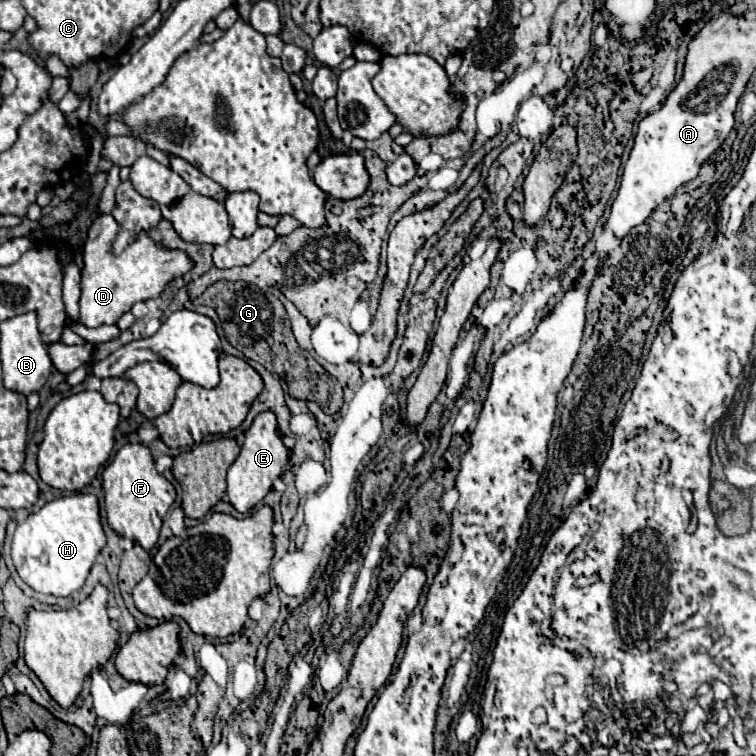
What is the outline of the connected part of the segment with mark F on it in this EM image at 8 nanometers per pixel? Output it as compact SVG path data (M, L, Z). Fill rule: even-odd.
M142 442L124 444L102 472L102 490L110 528L150 550L158 540L162 516L176 498L174 486L162 474L158 474L150 448Z

